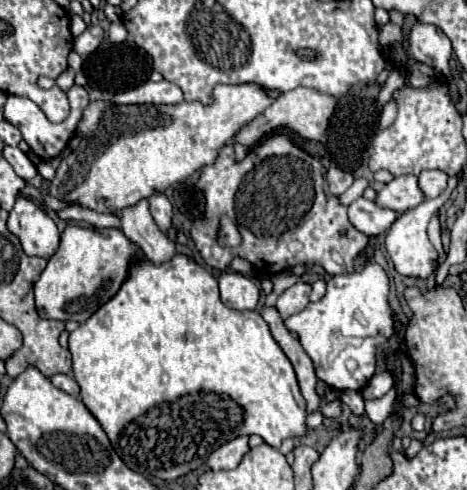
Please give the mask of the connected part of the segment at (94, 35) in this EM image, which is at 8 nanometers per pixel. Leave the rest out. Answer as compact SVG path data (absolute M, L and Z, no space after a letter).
M91 24L91 26L87 26L87 30L81 36L77 36L73 40L73 50L77 50L77 54L86 61L91 52L97 50L101 40L103 40L103 28Z

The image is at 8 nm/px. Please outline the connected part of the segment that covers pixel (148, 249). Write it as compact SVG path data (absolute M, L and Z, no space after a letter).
M139 200L131 208L113 212L121 220L121 230L139 244L151 264L165 264L175 256L175 244L157 228L149 211L149 200Z

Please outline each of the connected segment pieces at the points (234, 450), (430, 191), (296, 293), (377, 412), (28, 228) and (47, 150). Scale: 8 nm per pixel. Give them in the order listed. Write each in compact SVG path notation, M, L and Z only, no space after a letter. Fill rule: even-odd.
M239 436L239 438L235 438L235 440L229 440L227 444L223 444L221 448L217 448L211 456L209 456L209 460L207 460L207 466L211 468L211 470L233 470L239 462L241 462L241 458L243 458L243 454L249 450L249 446L247 446L247 436Z
M425 170L419 174L419 188L425 198L437 198L447 188L447 174L441 170Z
M297 282L291 288L287 288L277 300L277 310L281 318L289 318L301 312L309 304L309 294L311 294L311 286L305 282Z
M391 390L389 394L385 394L379 400L365 400L365 412L371 418L371 422L375 424L375 430L373 430L375 436L381 432L385 418L393 412L393 404L395 404L395 390Z
M17 194L15 198L7 228L21 240L21 246L29 256L49 258L59 246L59 230L53 218L23 194Z
M73 86L73 88L67 92L67 96L69 96L71 112L69 112L69 116L67 116L63 122L59 122L59 124L49 122L47 116L39 110L39 106L37 106L35 102L31 102L29 98L15 96L15 94L9 94L9 96L7 96L7 102L5 102L5 108L3 108L3 118L21 130L23 140L29 144L29 148L31 148L41 160L59 156L59 152L61 152L61 150L69 144L69 140L73 138L75 128L77 128L77 122L81 120L81 114L83 114L85 106L89 104L89 96L87 96L85 88L81 88L81 86Z

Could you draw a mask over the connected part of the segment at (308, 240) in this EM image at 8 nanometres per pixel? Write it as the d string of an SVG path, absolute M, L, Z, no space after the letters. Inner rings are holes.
M281 132L269 136L263 144L249 150L243 162L235 162L233 146L227 144L219 150L219 156L215 158L215 162L211 166L201 168L197 188L203 190L207 208L205 208L203 222L195 222L191 228L191 238L193 238L195 248L199 250L201 258L217 270L227 270L229 260L233 256L241 256L241 258L249 260L257 270L261 270L261 272L265 270L269 274L285 272L297 264L323 266L323 270L331 276L353 272L353 266L355 266L353 262L359 256L359 252L367 246L369 238L351 226L351 222L347 218L347 208L343 204L339 204L339 200L335 196L325 192L321 162L317 158L305 154L303 150L299 150L291 142L291 138ZM223 216L229 216L231 220L235 220L235 226L241 234L241 244L235 248L221 246L217 240L219 220ZM343 230L347 231L345 236L341 236Z

